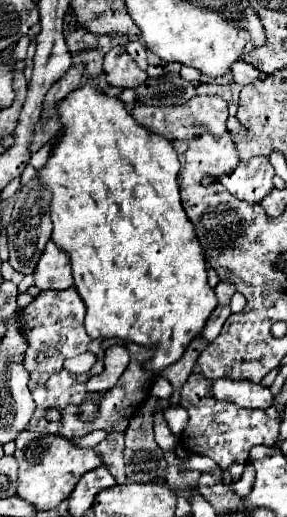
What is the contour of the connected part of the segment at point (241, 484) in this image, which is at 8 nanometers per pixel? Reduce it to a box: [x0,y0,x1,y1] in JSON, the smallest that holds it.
[233,463,255,497]

